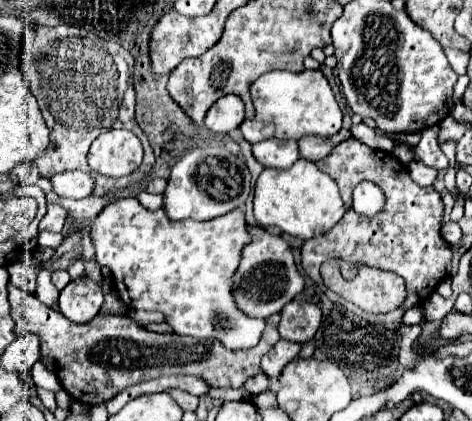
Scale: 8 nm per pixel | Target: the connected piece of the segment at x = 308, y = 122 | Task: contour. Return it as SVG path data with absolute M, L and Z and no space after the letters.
M268 71L252 83L250 93L256 107L256 117L240 123L240 131L248 143L258 143L272 137L296 141L306 135L332 137L342 127L342 111L322 71Z

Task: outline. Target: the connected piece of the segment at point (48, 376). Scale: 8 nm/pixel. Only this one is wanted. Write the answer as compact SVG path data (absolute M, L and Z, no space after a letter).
M38 360L32 367L31 371L32 379L36 386L56 393L62 388L56 373L50 373Z

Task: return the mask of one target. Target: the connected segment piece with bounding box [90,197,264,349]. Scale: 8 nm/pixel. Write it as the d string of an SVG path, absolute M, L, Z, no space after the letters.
M136 197L118 199L102 209L98 221L90 223L90 235L96 245L96 259L100 265L110 267L114 277L114 287L120 299L132 309L144 311L160 311L166 315L166 323L172 325L178 335L192 337L216 337L224 339L224 345L230 349L236 347L254 347L260 341L264 321L250 319L242 311L236 309L232 293L230 293L230 277L234 275L240 251L250 241L246 231L244 213L240 209L216 217L212 221L172 221L164 215L164 209L148 211Z

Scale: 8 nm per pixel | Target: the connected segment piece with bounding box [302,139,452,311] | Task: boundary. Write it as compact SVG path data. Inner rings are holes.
M356 139L336 145L332 153L326 159L320 159L316 165L336 179L346 213L344 219L340 219L340 223L328 231L328 235L316 235L316 239L304 241L302 267L306 275L322 287L320 265L326 259L340 257L344 261L364 261L370 267L394 271L404 277L408 295L400 311L424 303L426 297L436 291L438 283L450 275L452 249L440 235L440 227L444 223L444 203L440 193L434 191L434 187L418 187L410 179L408 169L392 153L372 149ZM364 179L378 183L386 193L386 205L376 217L360 217L352 211L352 189Z

